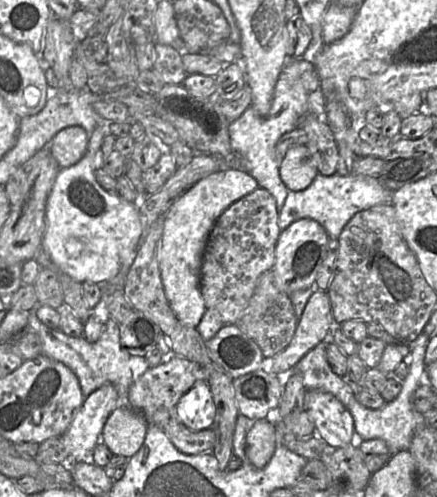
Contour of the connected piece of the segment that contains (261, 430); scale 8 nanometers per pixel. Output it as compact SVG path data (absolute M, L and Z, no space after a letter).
M266 419L255 420L245 440L245 454L249 462L262 469L272 458L275 447L276 427Z

